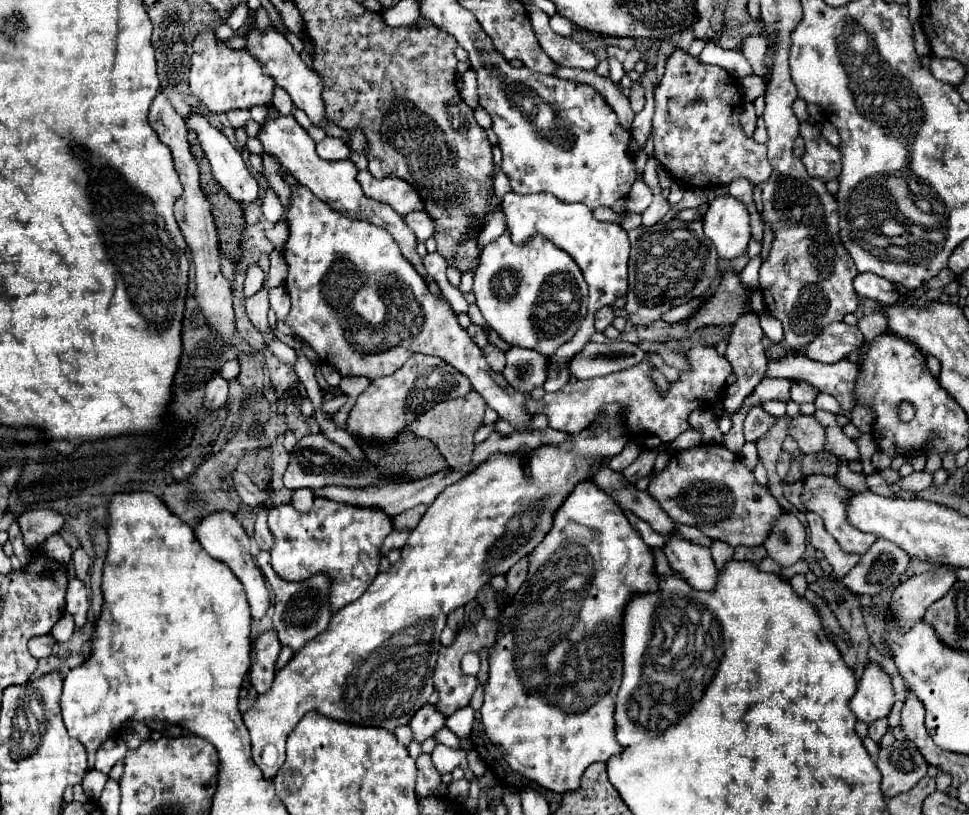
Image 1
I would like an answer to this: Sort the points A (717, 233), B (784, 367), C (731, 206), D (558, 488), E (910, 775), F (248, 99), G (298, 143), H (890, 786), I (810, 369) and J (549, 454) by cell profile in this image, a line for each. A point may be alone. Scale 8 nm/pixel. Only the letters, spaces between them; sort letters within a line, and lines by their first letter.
A C
B I
D J
E H
F
G

